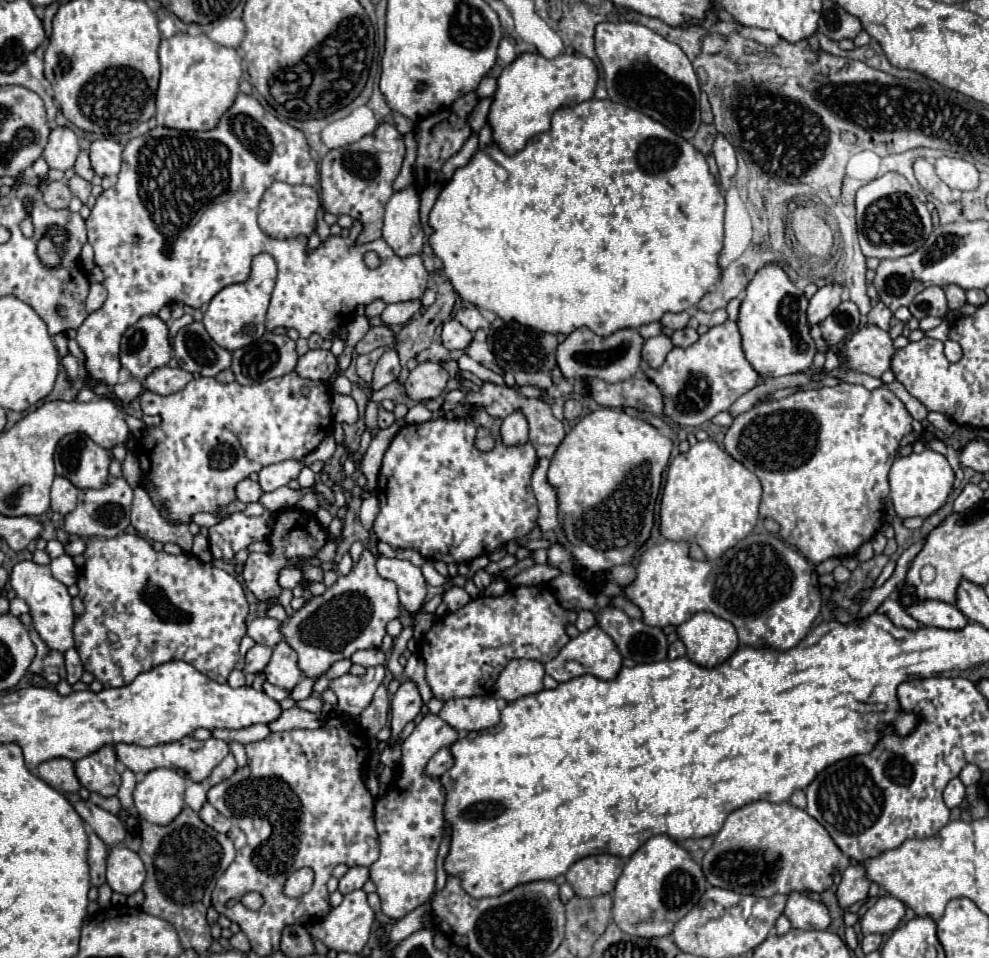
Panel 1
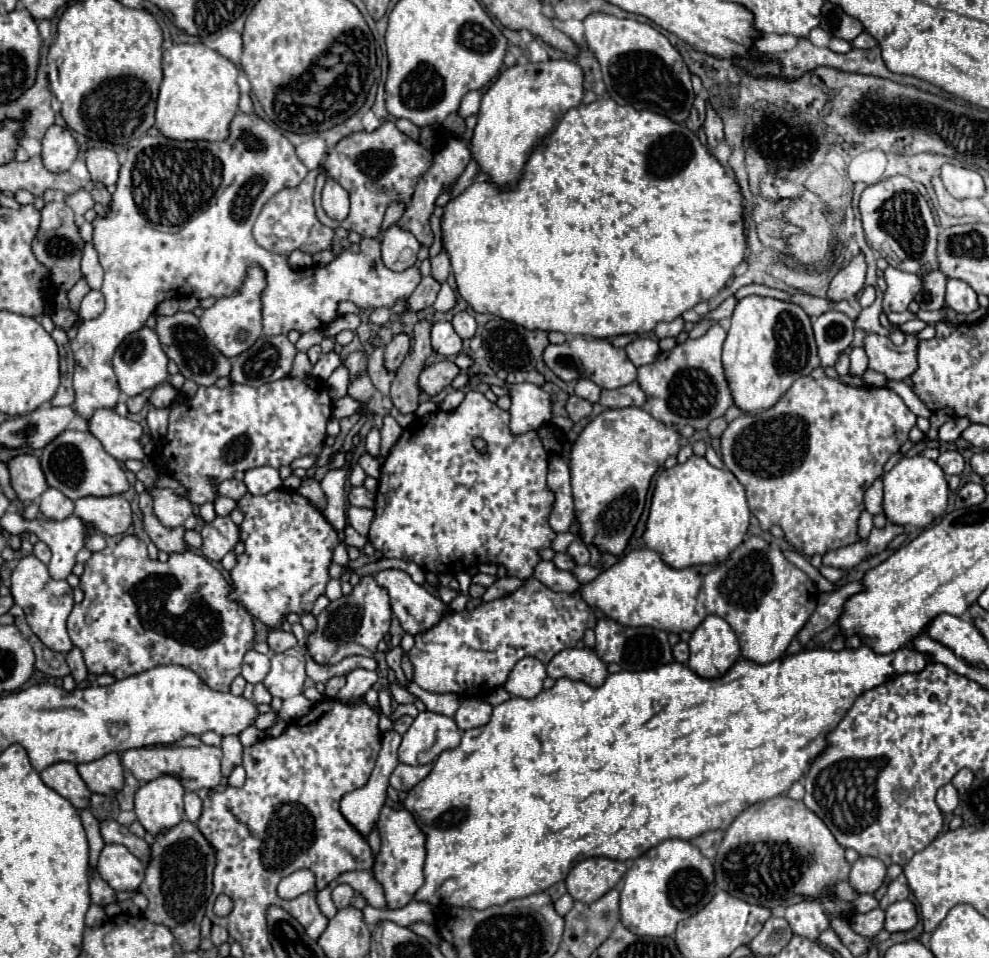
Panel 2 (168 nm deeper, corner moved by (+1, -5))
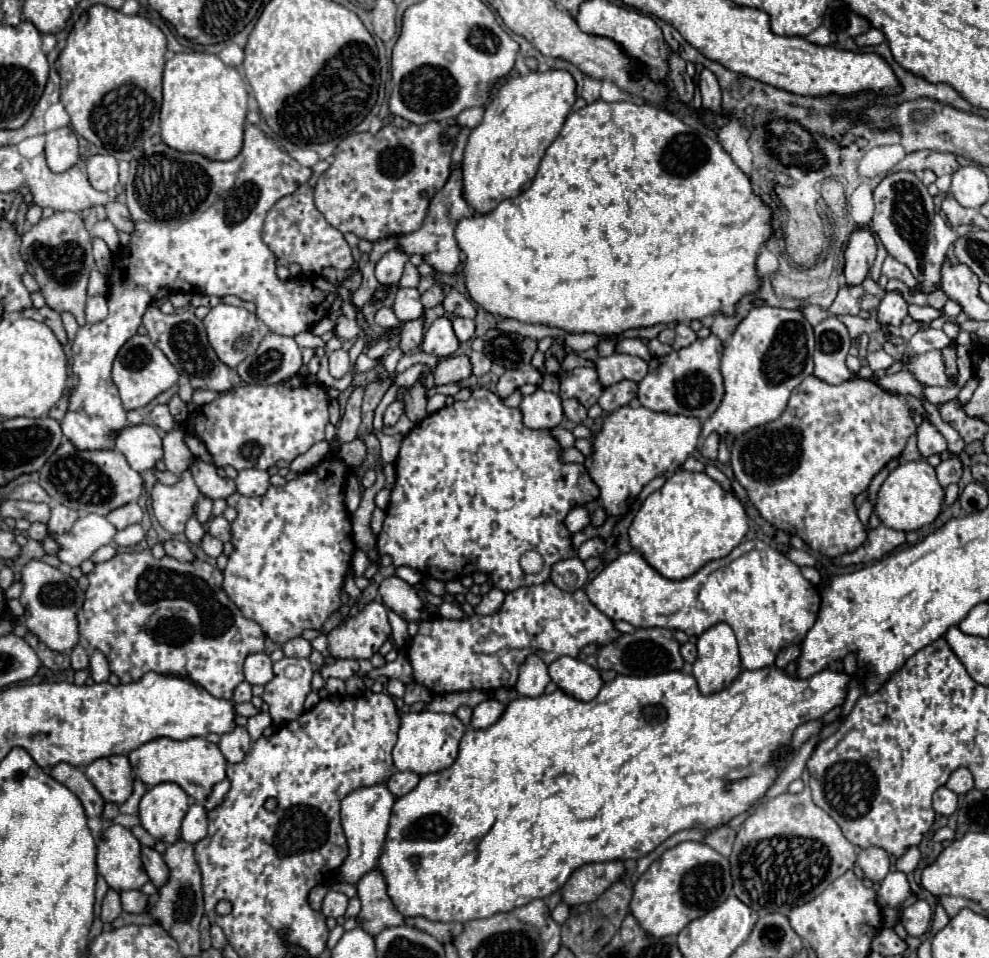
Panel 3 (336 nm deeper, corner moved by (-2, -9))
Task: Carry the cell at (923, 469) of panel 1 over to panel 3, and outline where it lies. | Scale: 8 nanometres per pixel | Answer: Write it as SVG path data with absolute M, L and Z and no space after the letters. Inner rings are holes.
M906 461L890 471L876 497L876 513L880 521L898 531L916 531L924 525L932 525L944 505L944 489L938 483L936 471L928 461Z

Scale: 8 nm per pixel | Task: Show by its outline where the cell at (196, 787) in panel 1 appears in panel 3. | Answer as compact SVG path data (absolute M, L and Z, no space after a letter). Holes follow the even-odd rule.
M198 803L190 805L190 809L186 811L186 817L182 821L182 839L188 843L196 843L204 837L206 833L206 809Z

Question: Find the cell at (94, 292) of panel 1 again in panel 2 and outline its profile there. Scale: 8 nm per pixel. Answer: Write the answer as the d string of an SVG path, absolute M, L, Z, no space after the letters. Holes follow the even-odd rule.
M89 291L83 301L81 301L81 309L79 309L79 317L81 319L93 319L99 317L103 313L105 301L103 301L103 293L101 291Z

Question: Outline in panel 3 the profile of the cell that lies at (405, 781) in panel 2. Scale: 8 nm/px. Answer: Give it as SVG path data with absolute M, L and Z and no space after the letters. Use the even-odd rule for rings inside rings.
M394 771L386 785L392 795L402 797L402 795L410 793L418 785L418 781L420 781L420 775L412 773L412 771Z

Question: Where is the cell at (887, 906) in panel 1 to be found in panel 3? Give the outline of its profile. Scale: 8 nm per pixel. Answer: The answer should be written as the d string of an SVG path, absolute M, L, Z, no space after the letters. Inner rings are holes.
M922 899L914 901L912 905L908 905L904 911L902 911L902 917L900 917L900 923L904 925L906 933L912 935L912 937L920 937L924 935L924 931L928 929L930 925L930 905Z

